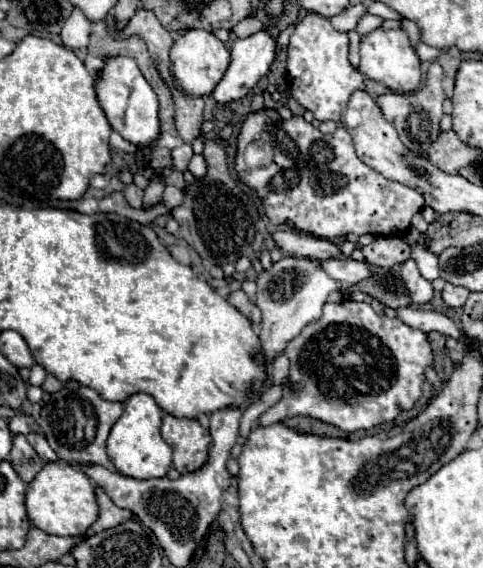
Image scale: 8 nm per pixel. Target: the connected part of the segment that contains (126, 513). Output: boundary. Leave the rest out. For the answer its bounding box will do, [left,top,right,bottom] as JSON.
[89,487,133,533]

